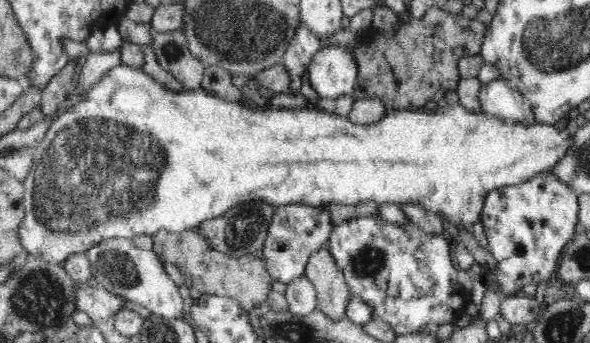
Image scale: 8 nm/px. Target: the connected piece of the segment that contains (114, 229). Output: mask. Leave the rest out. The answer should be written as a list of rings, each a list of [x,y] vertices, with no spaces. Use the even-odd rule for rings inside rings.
[[[123,67],[110,69],[97,84],[93,84],[90,90],[78,101],[77,106],[69,108],[57,119],[49,123],[43,141],[34,151],[33,165],[27,174],[24,184],[24,206],[23,221],[17,229],[16,235],[19,243],[23,246],[23,253],[27,255],[28,261],[34,259],[63,265],[71,254],[77,252],[87,253],[90,247],[110,239],[135,239],[136,235],[155,235],[161,229],[170,233],[179,233],[193,227],[198,227],[207,219],[215,219],[223,215],[236,204],[259,199],[270,203],[275,208],[289,204],[303,204],[304,206],[323,206],[327,203],[351,206],[363,201],[377,203],[414,203],[439,215],[444,215],[449,221],[457,225],[463,225],[467,230],[473,227],[473,223],[480,221],[484,201],[489,191],[505,186],[514,186],[530,180],[537,174],[545,174],[553,171],[555,164],[571,151],[572,126],[560,127],[557,124],[539,125],[509,125],[495,116],[485,113],[471,112],[458,102],[447,104],[446,107],[433,111],[429,109],[429,101],[423,107],[415,110],[387,111],[381,120],[374,123],[356,124],[348,120],[348,116],[325,112],[309,107],[302,109],[287,109],[264,107],[257,111],[241,106],[238,102],[225,101],[215,97],[202,87],[182,92],[168,90],[163,83],[153,79],[143,69]]]

